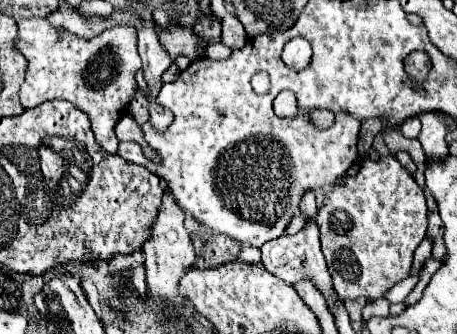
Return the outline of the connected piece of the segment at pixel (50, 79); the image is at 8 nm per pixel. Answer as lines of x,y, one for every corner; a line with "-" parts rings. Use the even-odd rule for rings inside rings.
24,19
18,23
16,49
28,61
26,79
20,87
20,101
24,109
32,109
52,99
66,99
84,111
92,123
96,141
108,151
118,153
118,139
114,125
126,113
126,107
136,89
136,71
142,67
136,49
136,29
122,25
100,33
94,39
80,39
76,35
58,37
56,27
46,19

